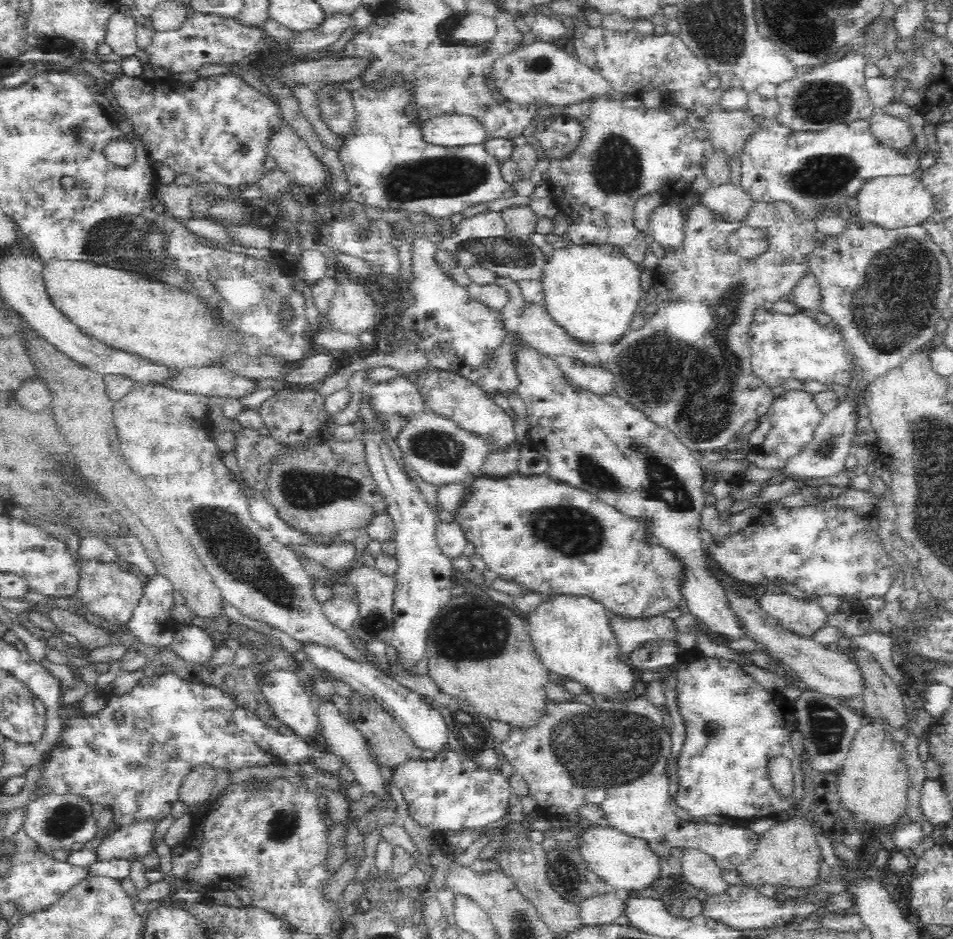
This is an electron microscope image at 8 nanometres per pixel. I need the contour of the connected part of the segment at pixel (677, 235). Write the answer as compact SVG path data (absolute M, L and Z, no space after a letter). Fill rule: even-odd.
M665 204L650 216L650 225L646 234L665 250L680 251L686 239L685 224L681 208Z

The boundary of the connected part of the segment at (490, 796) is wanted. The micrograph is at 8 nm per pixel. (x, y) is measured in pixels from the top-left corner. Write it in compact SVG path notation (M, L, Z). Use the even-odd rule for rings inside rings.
M446 750L432 760L414 759L393 768L393 780L408 802L408 810L421 826L441 834L454 834L462 829L477 828L491 822L501 824L509 810L509 779L500 770L486 772L471 759Z

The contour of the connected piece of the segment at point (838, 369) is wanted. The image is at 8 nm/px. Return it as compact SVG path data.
M756 308L748 327L748 342L751 348L751 370L770 388L782 386L786 380L817 380L827 386L847 381L847 358L844 356L841 334L832 323L822 326L799 312L793 316L778 314Z

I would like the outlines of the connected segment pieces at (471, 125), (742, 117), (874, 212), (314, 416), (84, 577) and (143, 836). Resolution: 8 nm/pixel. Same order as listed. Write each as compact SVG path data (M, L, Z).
M440 115L423 122L421 128L429 144L466 146L488 140L488 129L478 117L470 115Z
M719 106L704 121L708 123L706 130L710 132L714 148L724 147L730 160L742 150L747 136L757 128L751 124L744 110L726 114Z
M919 175L878 176L864 183L856 194L859 216L882 228L906 228L927 219L934 212L934 200Z
M276 389L276 394L260 406L260 415L270 435L286 444L296 444L305 440L315 428L325 422L325 399L313 391L284 391Z
M83 560L78 566L78 572L80 572L80 596L78 597L87 604L87 610L108 622L128 623L133 610L140 604L144 594L144 587L138 574L124 571L118 562L100 563L96 560Z
M143 818L121 825L97 848L98 860L144 858L153 849L152 840L156 836L158 821Z

